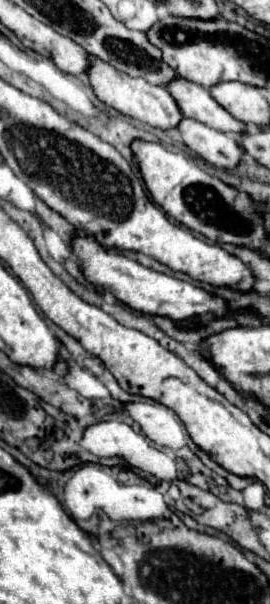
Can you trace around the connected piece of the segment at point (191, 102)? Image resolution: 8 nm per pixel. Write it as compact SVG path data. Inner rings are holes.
M175 78L165 88L175 98L183 116L199 120L219 132L233 132L233 134L245 132L245 124L235 120L225 108L221 108L207 88L189 82L185 78Z

